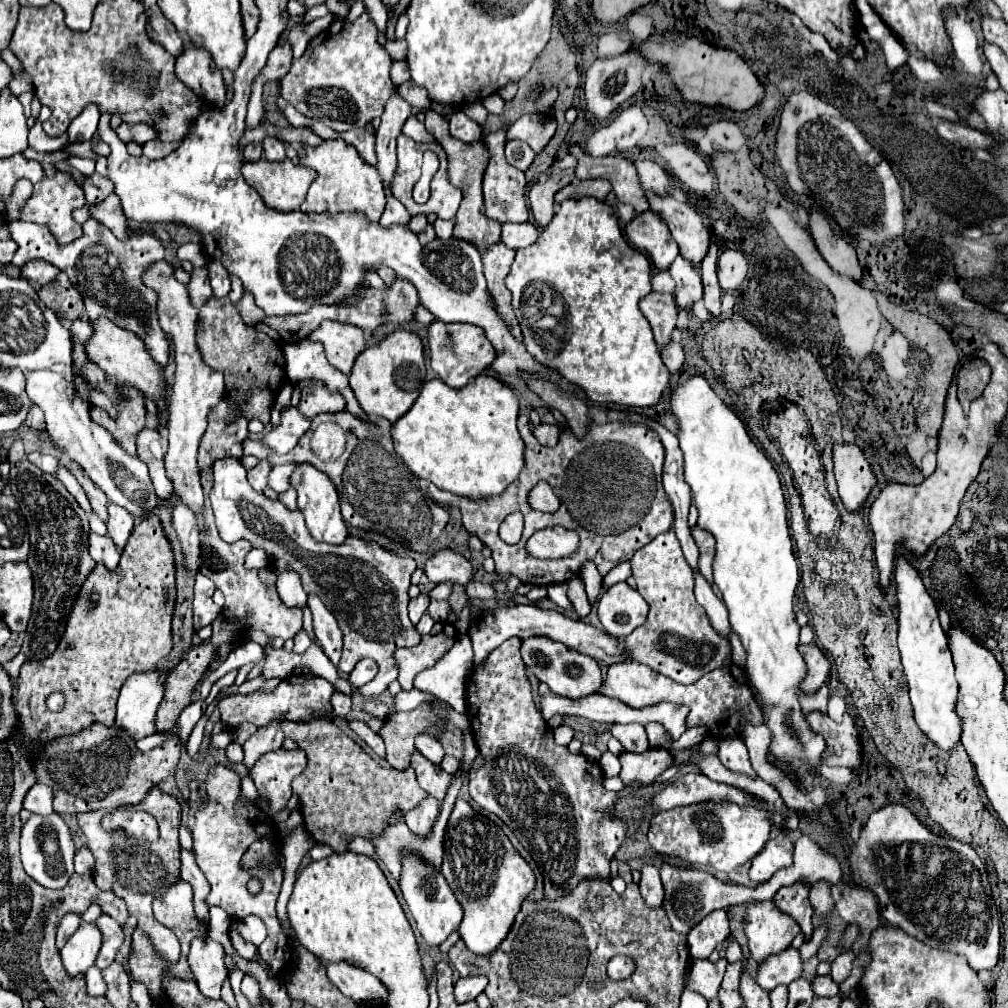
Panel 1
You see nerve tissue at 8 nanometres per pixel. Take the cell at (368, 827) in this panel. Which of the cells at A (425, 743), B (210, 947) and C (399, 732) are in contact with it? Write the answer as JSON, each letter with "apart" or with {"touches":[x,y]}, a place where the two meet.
{"A":"apart","B":"apart","C":{"touches":[400,767]}}

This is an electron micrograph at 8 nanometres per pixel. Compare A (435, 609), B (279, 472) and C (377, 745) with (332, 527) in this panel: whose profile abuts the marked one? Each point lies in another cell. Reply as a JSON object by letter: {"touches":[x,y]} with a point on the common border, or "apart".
{"A":"apart","B":{"touches":[291,474]},"C":"apart"}

